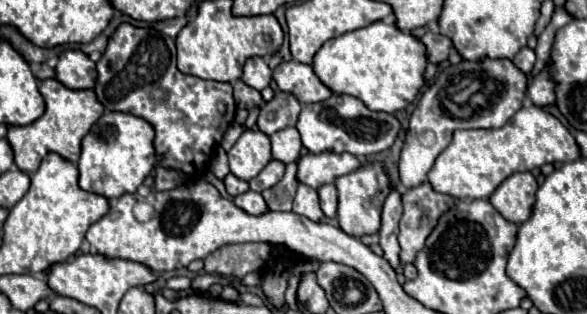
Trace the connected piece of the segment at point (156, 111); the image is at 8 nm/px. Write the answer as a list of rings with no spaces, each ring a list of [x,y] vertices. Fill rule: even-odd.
[[[120,23],[114,35],[108,39],[108,47],[96,63],[98,81],[96,97],[106,107],[106,111],[126,111],[144,117],[156,129],[156,159],[160,165],[188,173],[192,179],[202,177],[206,163],[210,161],[214,147],[222,141],[222,135],[234,121],[236,103],[232,97],[232,85],[220,81],[206,81],[194,75],[186,75],[176,67],[176,43],[168,35],[156,31],[154,27],[134,27],[130,23]]]

